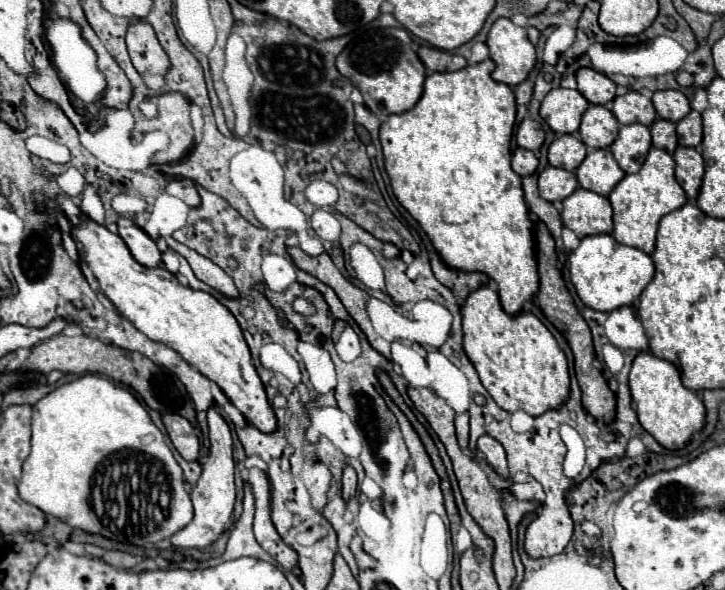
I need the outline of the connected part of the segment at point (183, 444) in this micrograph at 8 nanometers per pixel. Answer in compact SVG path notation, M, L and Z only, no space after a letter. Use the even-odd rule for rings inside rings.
M164 414L162 422L164 422L166 432L168 432L174 448L178 450L178 454L184 460L196 460L200 442L198 442L198 436L196 436L192 424L178 414Z

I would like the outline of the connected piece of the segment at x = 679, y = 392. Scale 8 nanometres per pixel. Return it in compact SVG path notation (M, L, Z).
M640 352L636 356L630 370L630 392L632 400L636 402L636 414L642 428L670 452L682 450L690 436L704 428L706 408L702 398L696 392L682 386L680 372L674 364L658 360L650 352Z

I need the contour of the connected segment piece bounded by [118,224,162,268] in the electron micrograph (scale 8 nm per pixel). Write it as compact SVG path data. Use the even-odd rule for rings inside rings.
M132 224L132 226L126 226L126 228L118 228L118 234L126 242L126 246L130 248L132 256L142 266L156 268L156 266L162 264L162 252L158 250L156 242L150 240L150 236L146 236L146 232L142 228L138 228L136 224Z

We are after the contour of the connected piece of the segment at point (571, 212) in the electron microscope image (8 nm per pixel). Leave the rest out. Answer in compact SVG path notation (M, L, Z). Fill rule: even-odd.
M578 188L564 200L562 224L578 238L590 234L612 234L612 206L608 196Z

